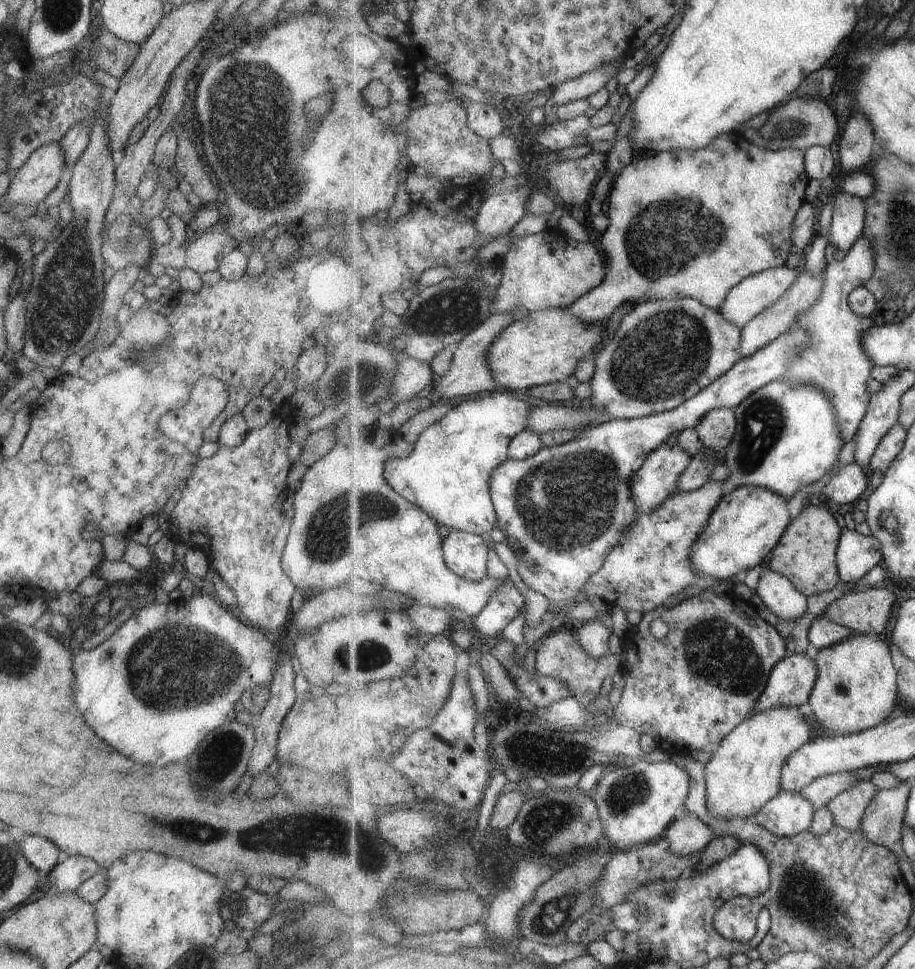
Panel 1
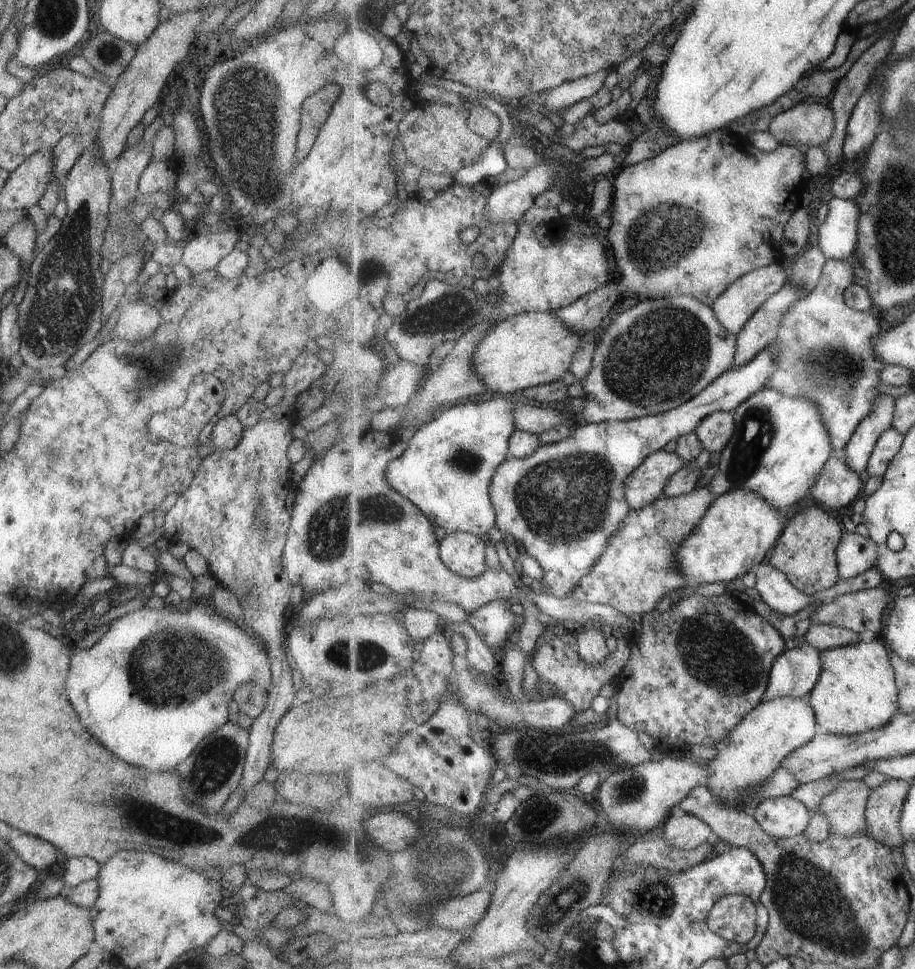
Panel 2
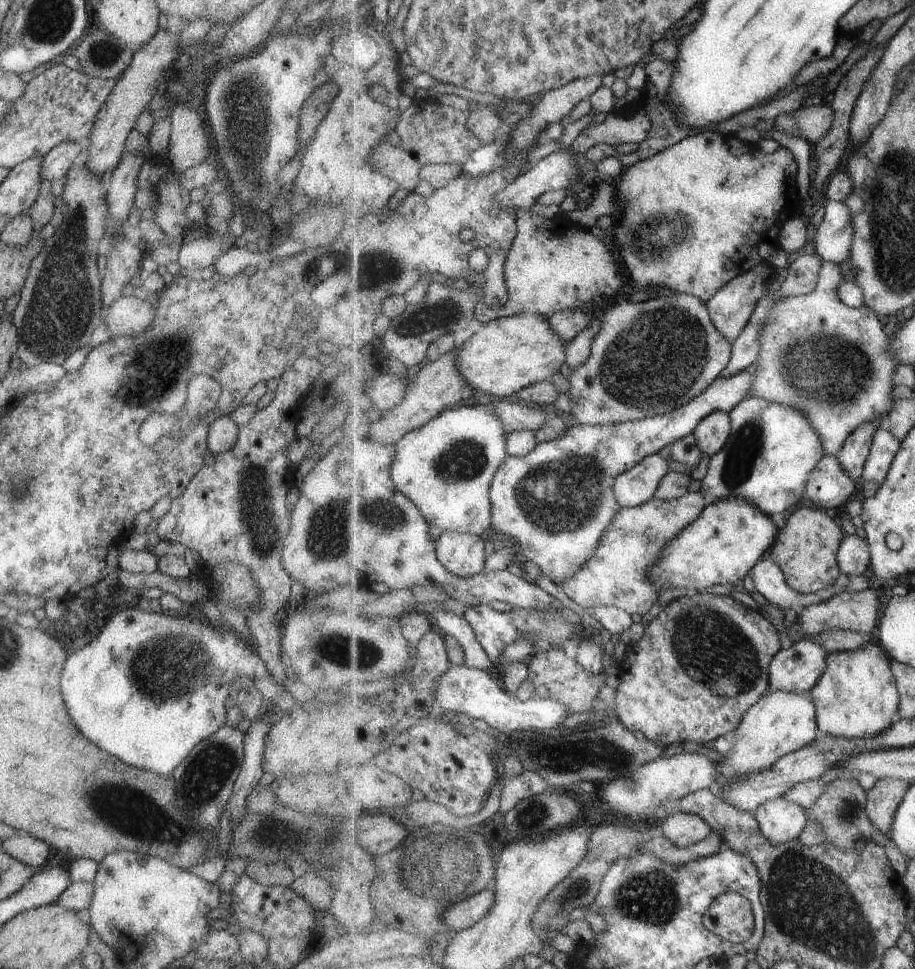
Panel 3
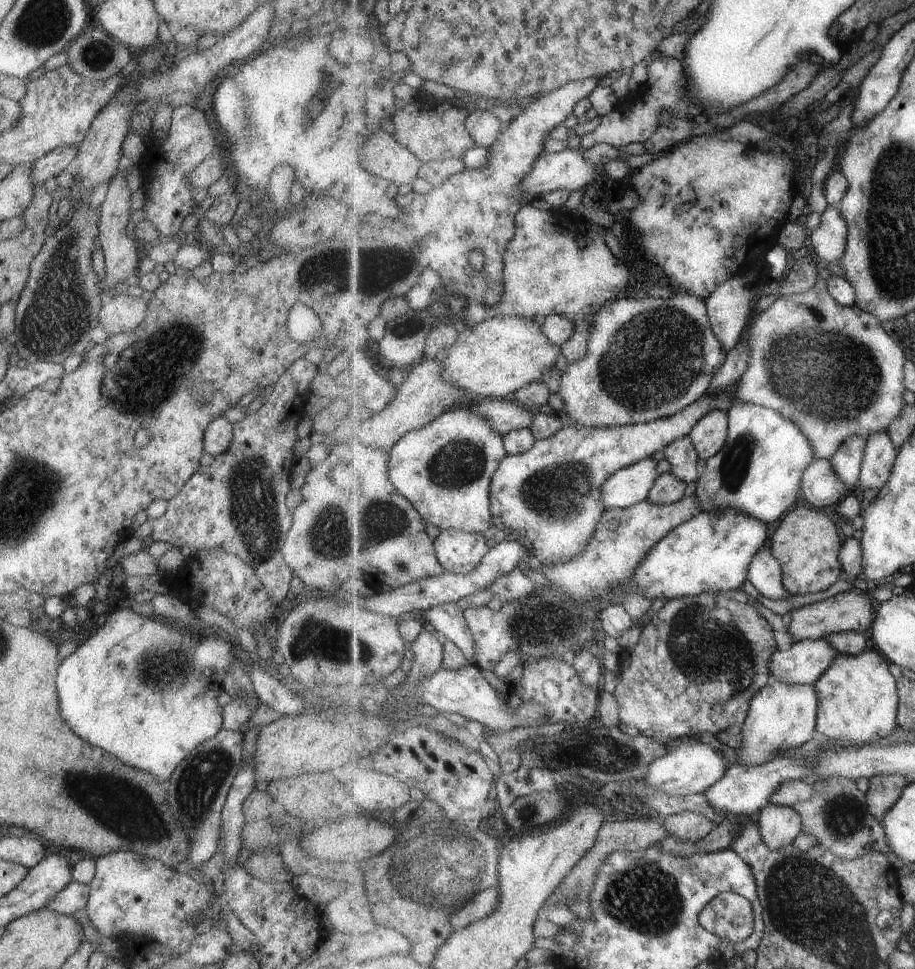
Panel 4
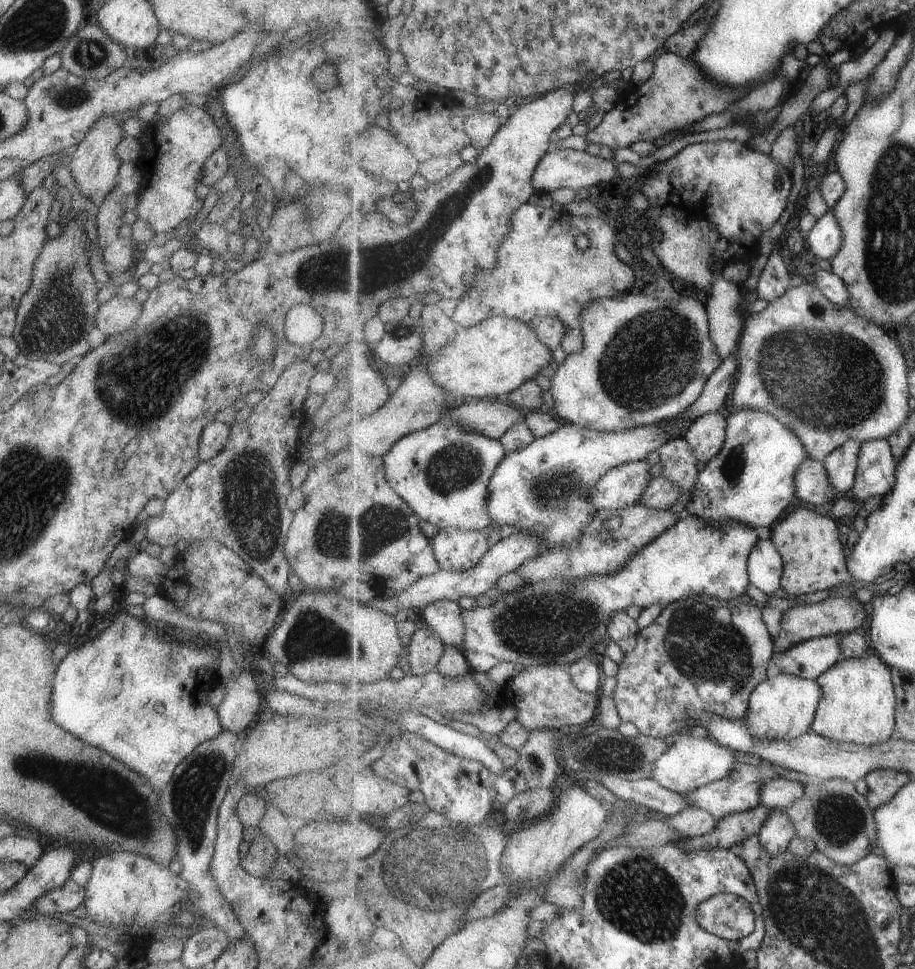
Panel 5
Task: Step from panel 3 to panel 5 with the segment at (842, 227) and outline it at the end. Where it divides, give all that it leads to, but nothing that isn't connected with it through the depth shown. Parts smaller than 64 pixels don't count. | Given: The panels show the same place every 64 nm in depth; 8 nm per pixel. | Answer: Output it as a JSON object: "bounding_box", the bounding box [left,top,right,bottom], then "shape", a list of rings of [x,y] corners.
{"bounding_box":[804,211,844,261],"shape":[[[830,211],[804,235],[807,248],[815,257],[831,261],[843,246],[844,230]]]}

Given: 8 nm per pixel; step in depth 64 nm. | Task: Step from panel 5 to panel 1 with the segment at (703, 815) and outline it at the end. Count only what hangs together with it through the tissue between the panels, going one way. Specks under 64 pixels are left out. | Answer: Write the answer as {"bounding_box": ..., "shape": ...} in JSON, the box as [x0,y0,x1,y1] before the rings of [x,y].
{"bounding_box":[663,813,716,855],"shape":[[[686,813],[684,818],[673,820],[672,824],[668,826],[663,841],[677,855],[691,855],[703,851],[716,836],[716,832],[707,823],[702,822],[700,817]]]}

